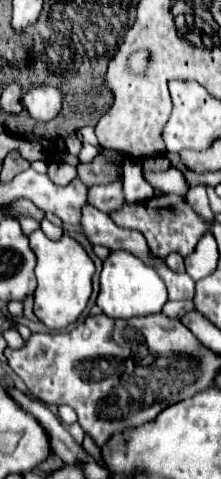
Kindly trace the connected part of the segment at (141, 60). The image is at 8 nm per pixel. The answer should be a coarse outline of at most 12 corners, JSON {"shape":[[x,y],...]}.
{"shape":[[147,51],[129,55],[127,65],[133,73],[143,73],[149,65]]}

